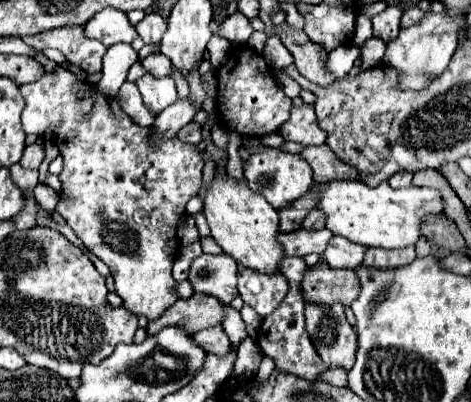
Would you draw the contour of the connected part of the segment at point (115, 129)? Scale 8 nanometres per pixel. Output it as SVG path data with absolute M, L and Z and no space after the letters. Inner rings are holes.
M57 66L57 70L45 72L37 82L21 86L19 90L25 100L21 114L23 130L29 134L45 134L53 128L53 142L63 156L63 170L59 174L61 190L55 212L59 212L79 240L109 266L115 280L115 292L123 298L123 306L137 316L143 314L147 320L155 320L177 300L177 282L171 276L179 250L177 224L185 216L189 198L197 196L201 190L203 158L197 146L181 142L177 136L153 144L151 128L135 124L121 110L117 98L101 94L95 86L89 86L85 94L79 94L79 88L85 84L87 82L71 70Z

